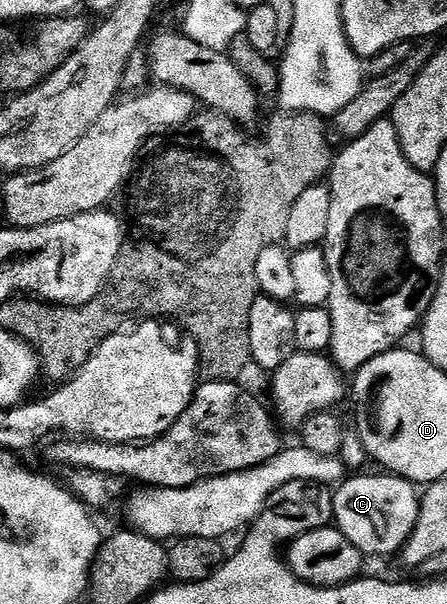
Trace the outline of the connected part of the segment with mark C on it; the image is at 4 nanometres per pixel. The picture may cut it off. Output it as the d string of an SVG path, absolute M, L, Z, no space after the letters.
M356 474L345 479L333 493L333 521L340 532L346 534L354 546L358 546L361 553L372 556L395 555L408 540L410 534L417 525L420 513L421 497L417 487L411 481L400 476L380 474L384 476L364 476L368 474Z

